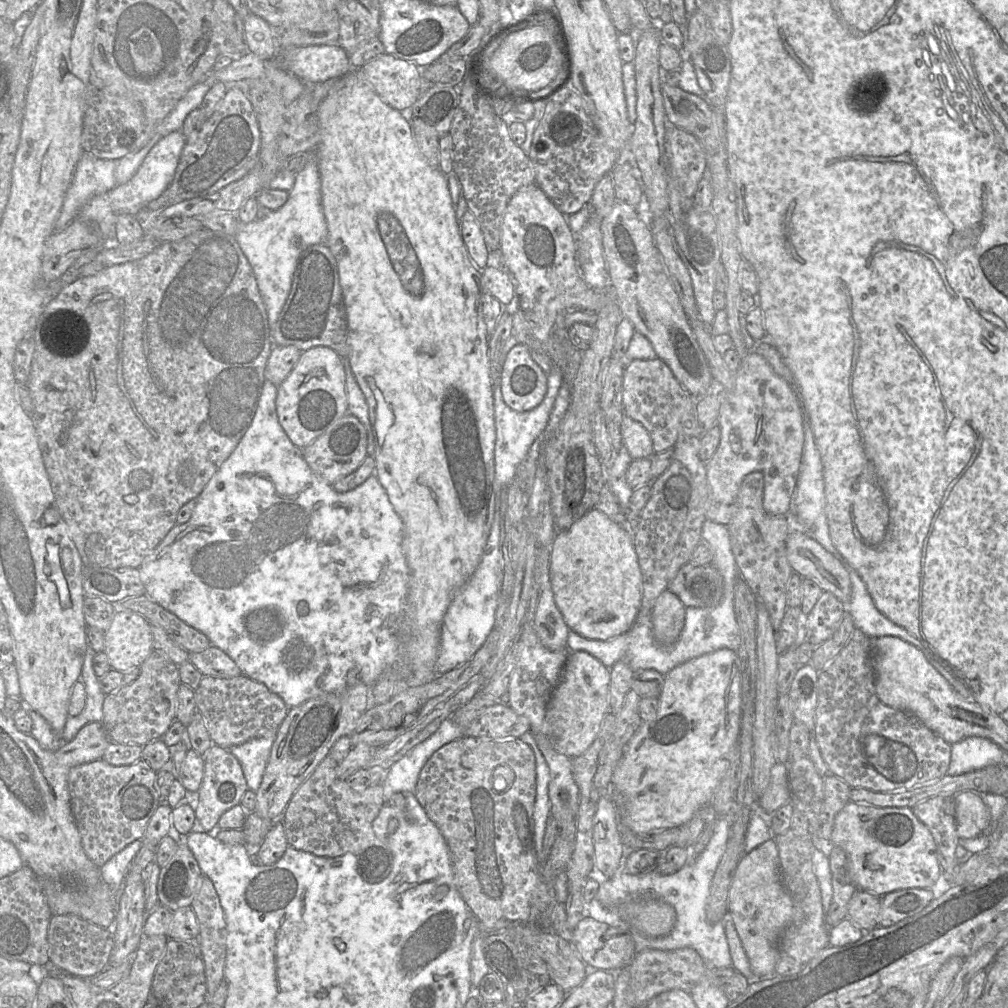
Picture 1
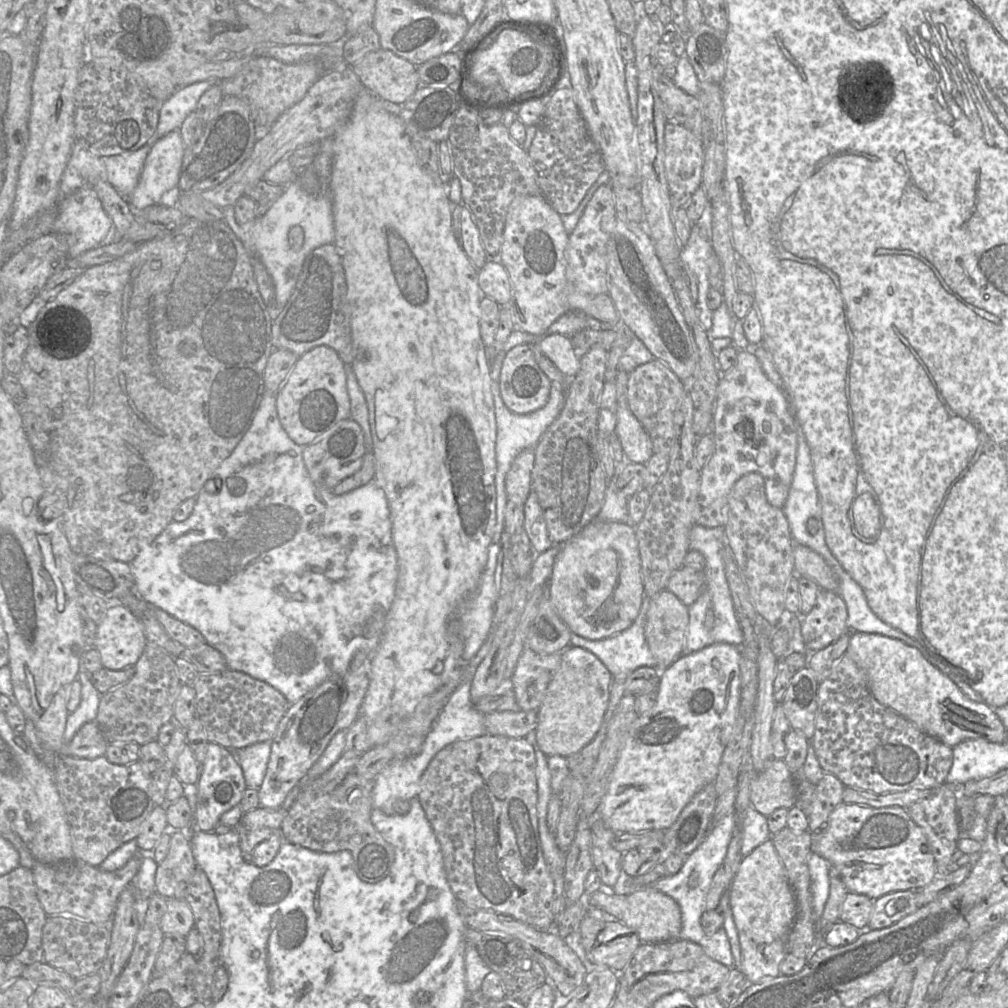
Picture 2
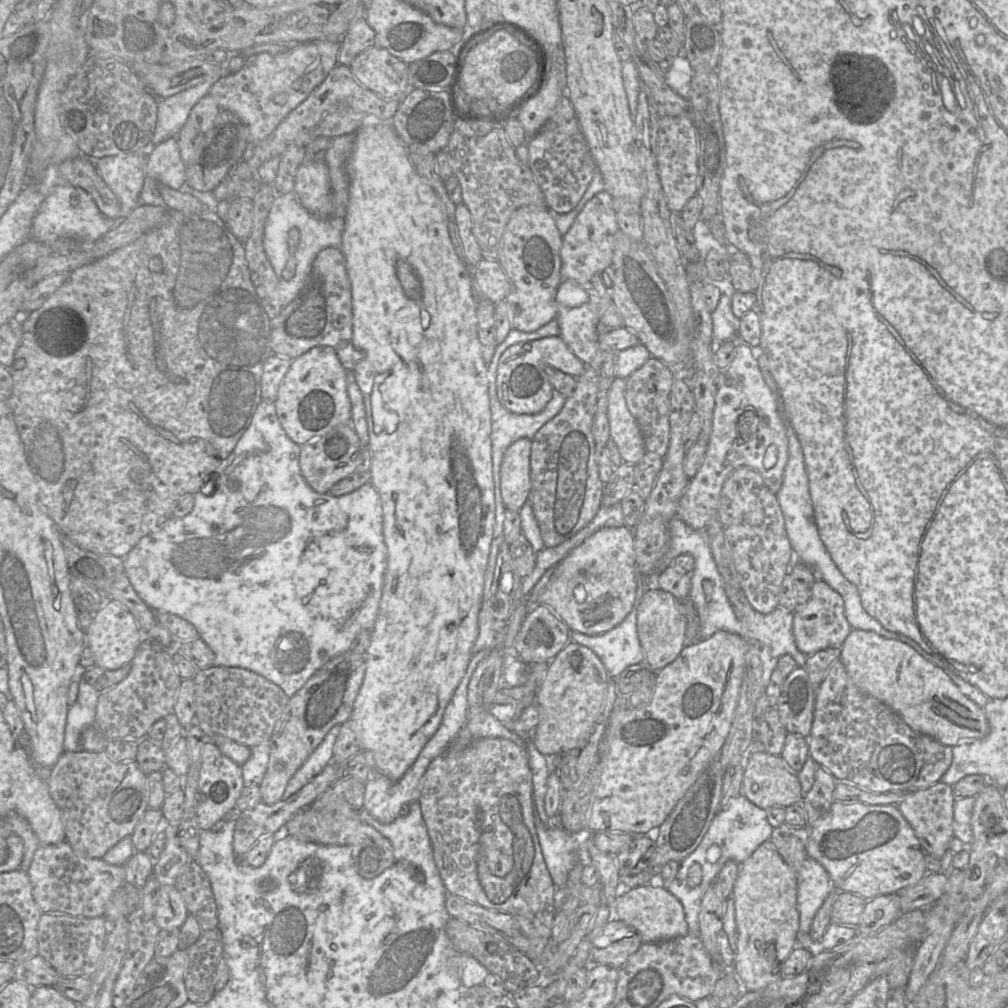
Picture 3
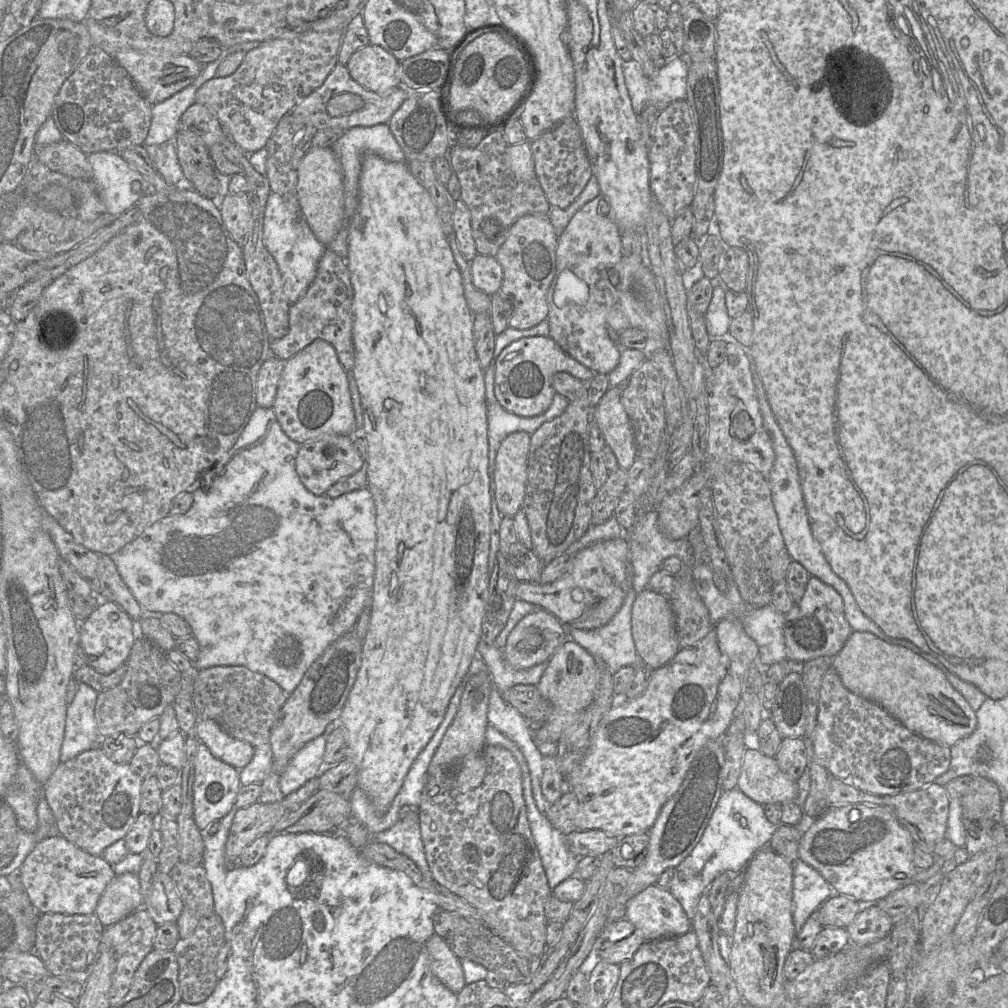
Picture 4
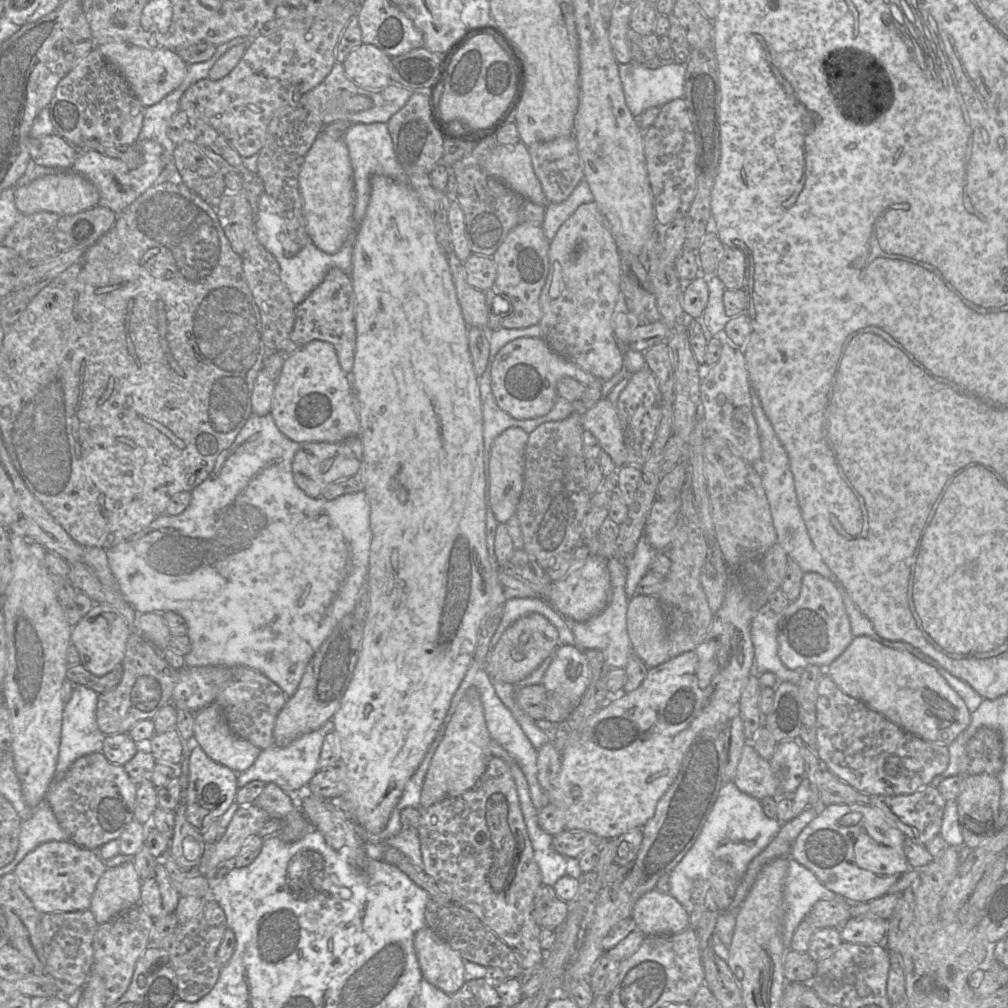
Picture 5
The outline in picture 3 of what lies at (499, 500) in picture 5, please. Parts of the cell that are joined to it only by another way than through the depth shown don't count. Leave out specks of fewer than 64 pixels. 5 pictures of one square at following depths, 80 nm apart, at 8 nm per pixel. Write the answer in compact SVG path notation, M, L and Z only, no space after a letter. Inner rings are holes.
M520 438L505 451L500 468L500 491L506 510L519 511L528 501L531 488L532 440Z

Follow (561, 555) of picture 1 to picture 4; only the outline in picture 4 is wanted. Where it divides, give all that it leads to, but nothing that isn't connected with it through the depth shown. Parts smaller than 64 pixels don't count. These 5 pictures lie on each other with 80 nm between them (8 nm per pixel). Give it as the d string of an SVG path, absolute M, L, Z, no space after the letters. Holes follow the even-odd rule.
M626 537L595 543L578 551L570 570L560 579L547 584L540 582L520 582L516 597L543 608L555 616L567 629L592 630L606 625L620 609L627 593L628 564L630 547Z

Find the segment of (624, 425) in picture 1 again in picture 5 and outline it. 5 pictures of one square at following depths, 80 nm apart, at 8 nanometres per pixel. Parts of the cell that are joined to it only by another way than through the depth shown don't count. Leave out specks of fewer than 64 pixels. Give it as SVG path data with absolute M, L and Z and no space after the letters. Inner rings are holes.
M602 397L594 407L583 411L581 420L585 431L596 437L615 465L618 468L625 466L627 453L616 405Z

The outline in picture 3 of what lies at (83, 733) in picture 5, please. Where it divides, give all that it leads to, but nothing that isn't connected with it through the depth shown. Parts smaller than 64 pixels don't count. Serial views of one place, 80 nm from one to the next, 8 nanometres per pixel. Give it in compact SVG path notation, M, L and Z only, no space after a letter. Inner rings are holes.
M81 674L79 680L78 697L68 708L64 751L75 752L80 749L82 731L95 724L96 707L100 692L86 682Z

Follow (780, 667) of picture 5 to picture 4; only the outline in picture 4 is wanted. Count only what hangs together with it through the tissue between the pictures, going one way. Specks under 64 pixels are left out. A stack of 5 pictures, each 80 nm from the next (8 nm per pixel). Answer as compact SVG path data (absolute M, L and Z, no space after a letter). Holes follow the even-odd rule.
M747 604L747 611L742 619L742 625L746 634L755 641L759 649L758 663L760 666L769 667L775 663L781 663L788 673L802 673L803 663L790 660L787 656L784 638L785 616L777 611L771 604L761 609L751 608Z

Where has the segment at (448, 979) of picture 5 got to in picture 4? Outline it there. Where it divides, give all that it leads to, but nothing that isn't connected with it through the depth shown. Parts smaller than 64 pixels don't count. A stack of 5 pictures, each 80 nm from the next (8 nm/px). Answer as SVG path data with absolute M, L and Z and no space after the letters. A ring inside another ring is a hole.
M435 933L426 941L425 949L432 974L450 991L459 994L466 985L461 960Z

